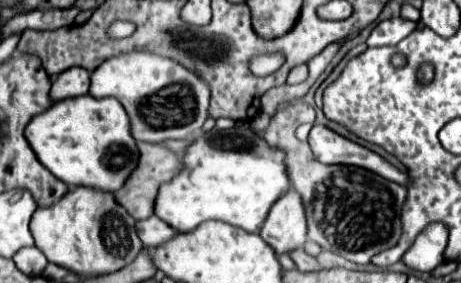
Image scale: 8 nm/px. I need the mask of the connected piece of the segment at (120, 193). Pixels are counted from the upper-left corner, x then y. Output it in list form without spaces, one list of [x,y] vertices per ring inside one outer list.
[[[138,143],[138,151],[140,151],[140,157],[138,157],[138,165],[136,169],[132,171],[132,175],[126,179],[124,187],[114,191],[114,199],[116,203],[120,203],[136,221],[138,219],[148,219],[152,215],[152,207],[154,207],[154,199],[156,199],[156,193],[158,193],[158,187],[162,183],[166,183],[168,179],[172,179],[182,163],[180,163],[180,155],[168,151],[166,147],[162,145],[152,145],[152,143]]]

